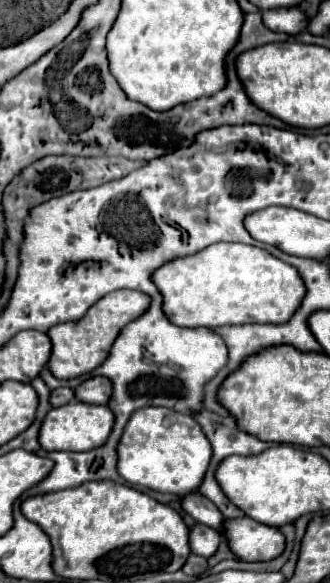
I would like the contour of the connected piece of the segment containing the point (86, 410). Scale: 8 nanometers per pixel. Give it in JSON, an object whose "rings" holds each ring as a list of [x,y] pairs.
{"rings":[[[84,402],[64,404],[64,406],[48,410],[38,432],[38,442],[46,452],[54,452],[54,450],[86,452],[106,442],[112,430],[112,424],[114,424],[114,414],[106,406],[94,406],[94,404],[84,404]]]}

